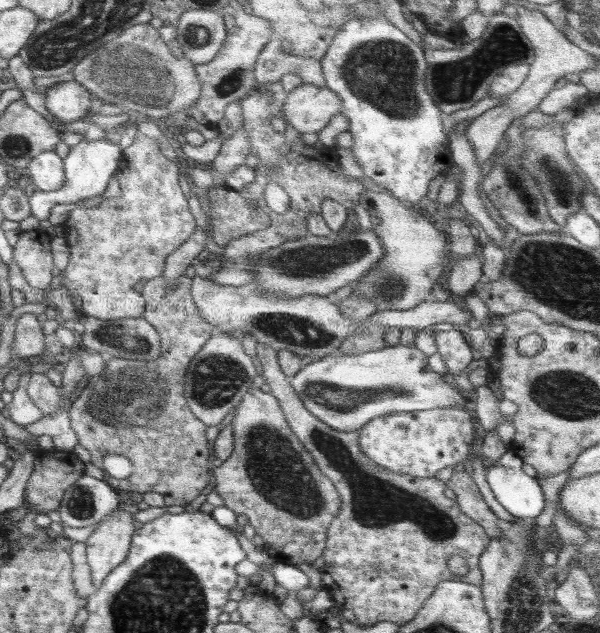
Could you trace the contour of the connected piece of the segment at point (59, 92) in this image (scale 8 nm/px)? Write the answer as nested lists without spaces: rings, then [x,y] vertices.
[[[56,83],[48,88],[46,93],[46,109],[57,121],[69,123],[90,114],[91,100],[94,96],[80,83]]]

